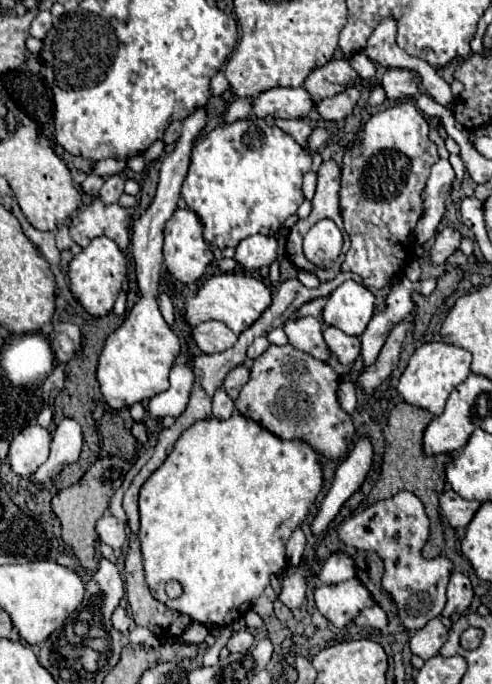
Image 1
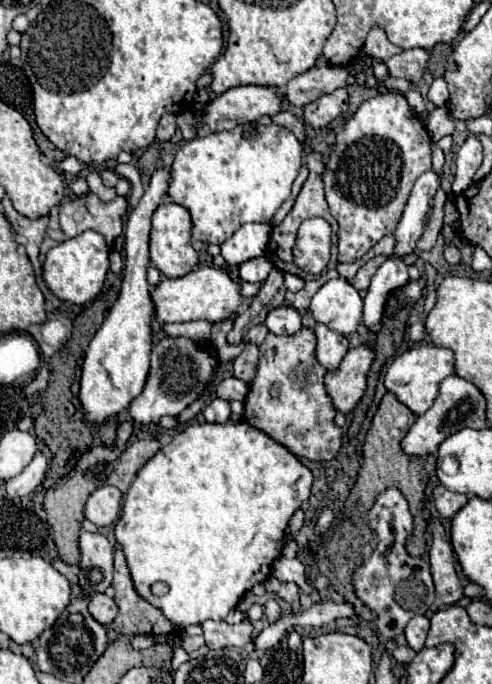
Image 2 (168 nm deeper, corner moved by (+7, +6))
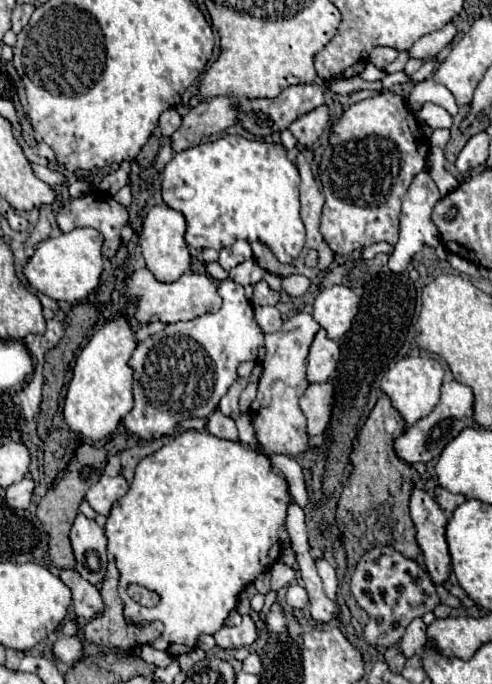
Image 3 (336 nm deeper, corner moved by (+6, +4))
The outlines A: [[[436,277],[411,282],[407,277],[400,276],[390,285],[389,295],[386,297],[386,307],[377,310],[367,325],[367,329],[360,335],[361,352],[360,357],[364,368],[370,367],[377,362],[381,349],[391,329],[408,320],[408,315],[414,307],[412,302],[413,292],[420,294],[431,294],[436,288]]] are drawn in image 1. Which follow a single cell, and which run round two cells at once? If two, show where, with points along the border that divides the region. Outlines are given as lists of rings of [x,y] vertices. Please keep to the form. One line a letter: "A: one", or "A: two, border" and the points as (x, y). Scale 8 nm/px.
A: one

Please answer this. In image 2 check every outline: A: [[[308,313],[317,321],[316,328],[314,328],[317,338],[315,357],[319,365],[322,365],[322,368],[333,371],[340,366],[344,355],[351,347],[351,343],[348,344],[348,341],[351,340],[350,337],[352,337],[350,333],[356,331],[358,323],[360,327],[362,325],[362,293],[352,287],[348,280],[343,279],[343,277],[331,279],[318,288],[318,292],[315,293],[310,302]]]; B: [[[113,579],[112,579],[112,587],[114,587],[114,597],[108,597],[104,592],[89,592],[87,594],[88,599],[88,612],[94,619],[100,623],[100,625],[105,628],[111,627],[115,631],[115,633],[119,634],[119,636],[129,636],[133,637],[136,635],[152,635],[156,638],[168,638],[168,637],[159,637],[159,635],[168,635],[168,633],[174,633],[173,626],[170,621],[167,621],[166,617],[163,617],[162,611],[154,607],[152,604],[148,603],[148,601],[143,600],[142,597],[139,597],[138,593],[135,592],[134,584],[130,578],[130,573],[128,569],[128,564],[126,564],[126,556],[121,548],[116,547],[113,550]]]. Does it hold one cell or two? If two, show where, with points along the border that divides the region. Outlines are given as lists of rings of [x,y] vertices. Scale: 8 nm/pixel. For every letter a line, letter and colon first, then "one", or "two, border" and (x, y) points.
A: two, border (317, 323), (322, 322), (339, 334), (349, 337)
B: two, border (113, 598), (117, 612), (110, 622), (110, 626)

